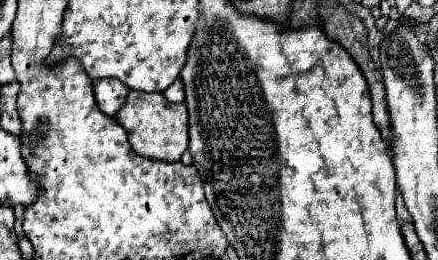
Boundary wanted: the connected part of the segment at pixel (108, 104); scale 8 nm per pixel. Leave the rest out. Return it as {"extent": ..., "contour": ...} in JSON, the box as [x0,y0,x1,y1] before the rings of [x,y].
{"extent":[93,78,129,116],"contour":[[[97,78],[93,80],[93,92],[99,110],[107,116],[113,116],[117,114],[119,106],[123,106],[129,88],[123,86],[123,82],[119,82],[117,78]]]}

